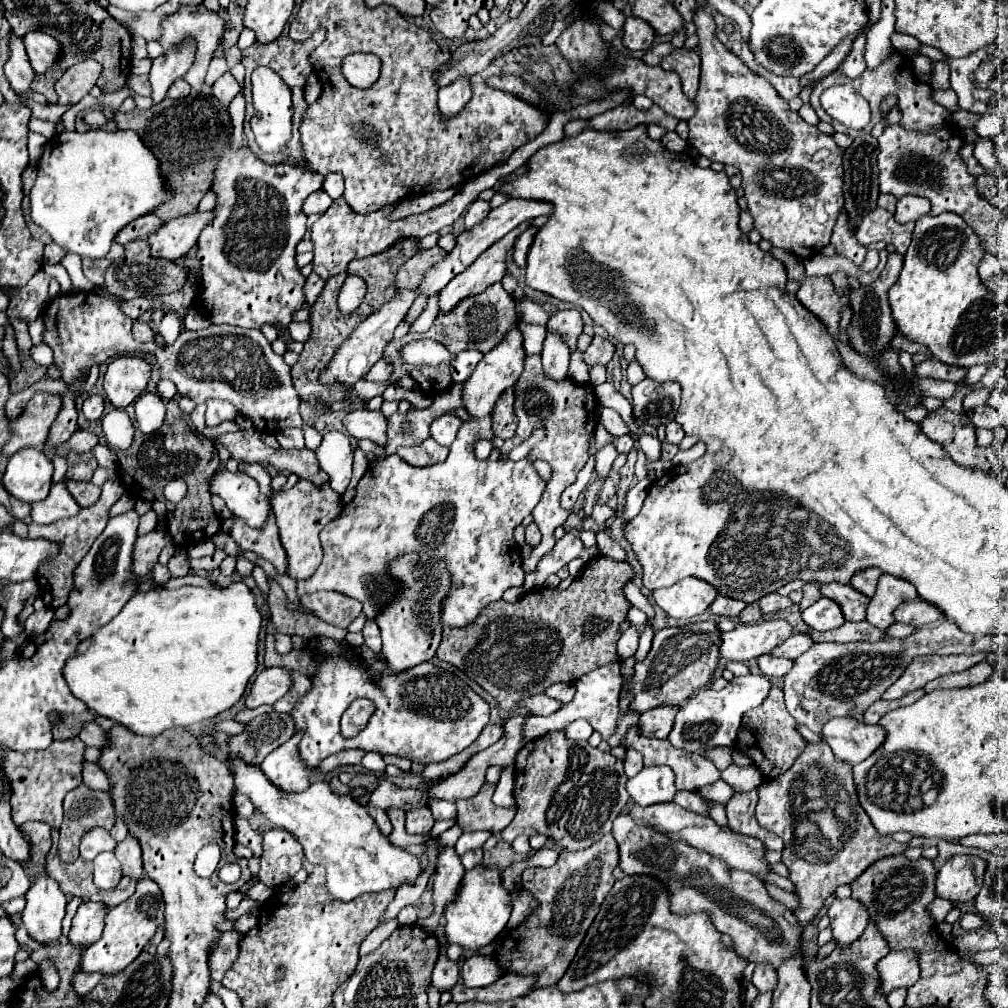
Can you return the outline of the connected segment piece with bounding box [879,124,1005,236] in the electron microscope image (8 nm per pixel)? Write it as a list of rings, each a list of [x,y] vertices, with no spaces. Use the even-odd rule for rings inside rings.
[[[897,124],[885,126],[879,136],[879,186],[883,194],[893,194],[897,198],[905,194],[923,196],[931,202],[931,216],[943,212],[959,214],[979,236],[991,236],[999,222],[1005,218],[989,200],[977,194],[975,178],[967,172],[963,160],[959,158],[959,148],[963,140],[959,130],[945,126],[937,134],[917,134],[903,130]]]

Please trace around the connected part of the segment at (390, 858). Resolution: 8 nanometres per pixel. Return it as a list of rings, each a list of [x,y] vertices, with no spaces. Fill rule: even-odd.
[[[233,760],[233,764],[237,766],[233,776],[235,790],[249,796],[253,806],[273,822],[273,826],[295,834],[311,864],[325,866],[327,888],[335,898],[353,900],[361,894],[399,888],[405,882],[415,884],[417,876],[423,872],[417,856],[393,846],[363,806],[355,804],[349,796],[333,794],[329,784],[315,782],[301,794],[285,794],[263,776],[259,766],[249,766],[241,760]]]

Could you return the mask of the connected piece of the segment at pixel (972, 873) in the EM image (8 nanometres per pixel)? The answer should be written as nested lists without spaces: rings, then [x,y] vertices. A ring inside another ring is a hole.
[[[953,856],[937,872],[937,898],[953,904],[973,900],[983,884],[985,860],[977,856]]]

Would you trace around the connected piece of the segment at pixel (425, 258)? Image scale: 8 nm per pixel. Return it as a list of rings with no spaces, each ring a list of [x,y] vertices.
[[[439,246],[435,248],[429,248],[429,250],[423,250],[423,252],[417,252],[413,258],[409,258],[397,272],[395,276],[395,284],[401,286],[401,288],[415,288],[417,286],[417,280],[421,284],[423,276],[425,276],[425,270],[431,268],[431,264],[443,260],[445,256],[445,250],[441,250]]]

